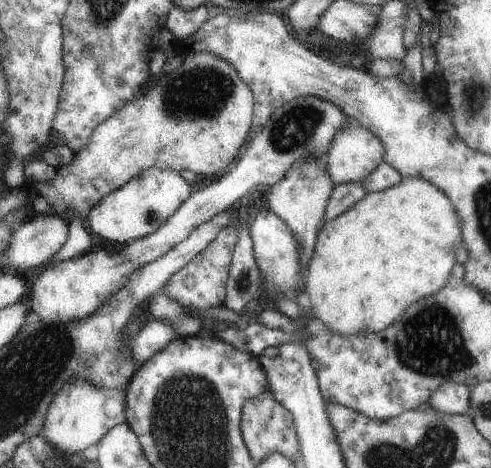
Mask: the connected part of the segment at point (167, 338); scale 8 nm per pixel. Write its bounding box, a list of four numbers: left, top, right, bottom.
[131,318,178,370]

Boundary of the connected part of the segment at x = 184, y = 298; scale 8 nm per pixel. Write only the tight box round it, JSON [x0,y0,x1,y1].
[160,224,239,315]

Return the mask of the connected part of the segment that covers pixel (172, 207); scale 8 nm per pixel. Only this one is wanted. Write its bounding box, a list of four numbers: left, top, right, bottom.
[86,168,192,244]

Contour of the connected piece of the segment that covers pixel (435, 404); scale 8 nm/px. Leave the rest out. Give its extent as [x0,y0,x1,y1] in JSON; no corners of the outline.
[427,381,469,414]

